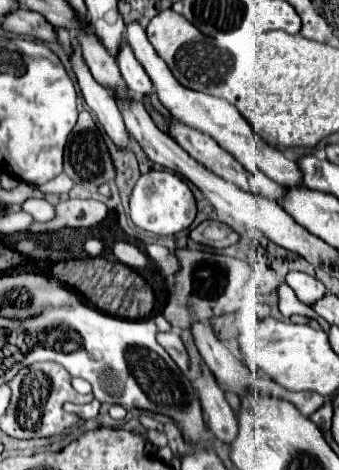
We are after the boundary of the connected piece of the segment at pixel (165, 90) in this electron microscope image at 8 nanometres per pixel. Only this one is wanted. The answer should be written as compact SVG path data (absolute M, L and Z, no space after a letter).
M132 22L128 26L126 42L132 46L136 60L144 66L146 74L150 76L160 102L168 108L168 112L174 118L182 120L190 128L196 128L196 130L200 130L204 134L210 134L226 152L230 152L240 164L244 164L244 168L254 177L259 177L258 174L263 173L268 178L276 180L278 184L282 184L282 186L302 184L300 182L300 170L298 170L296 162L294 160L288 160L280 150L272 148L260 136L254 136L254 130L250 128L248 120L238 112L236 106L228 104L224 98L218 98L218 96L212 96L212 94L204 94L204 92L196 92L196 90L188 90L182 84L178 84L178 80L172 76L172 72L164 64L164 60L160 60L160 56L156 56L156 50L148 42L146 32L142 30L142 26L138 22Z

